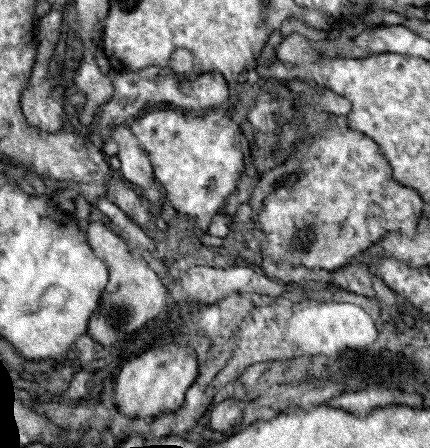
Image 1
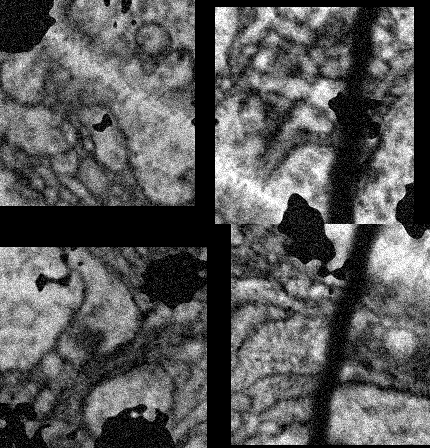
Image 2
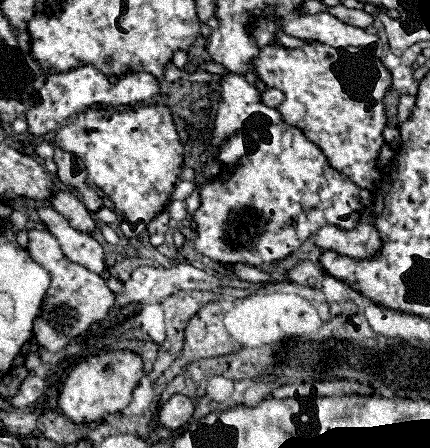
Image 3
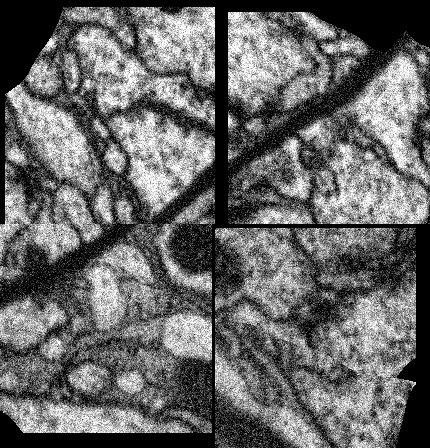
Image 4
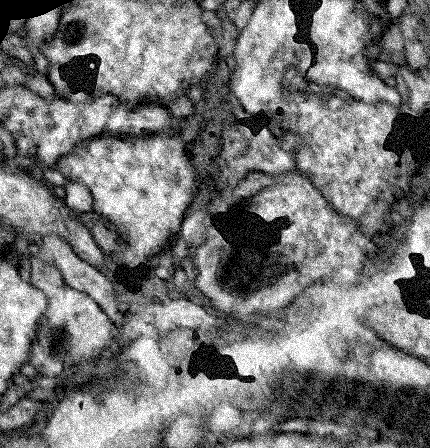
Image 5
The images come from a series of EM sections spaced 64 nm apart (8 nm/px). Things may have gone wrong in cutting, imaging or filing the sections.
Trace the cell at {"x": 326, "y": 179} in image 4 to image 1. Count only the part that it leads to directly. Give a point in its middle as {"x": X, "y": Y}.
{"x": 338, "y": 106}

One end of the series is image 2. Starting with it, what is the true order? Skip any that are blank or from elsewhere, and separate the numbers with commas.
2, 1, 3, 5, 4

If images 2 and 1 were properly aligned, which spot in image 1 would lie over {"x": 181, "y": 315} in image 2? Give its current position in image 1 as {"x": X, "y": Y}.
{"x": 198, "y": 284}

